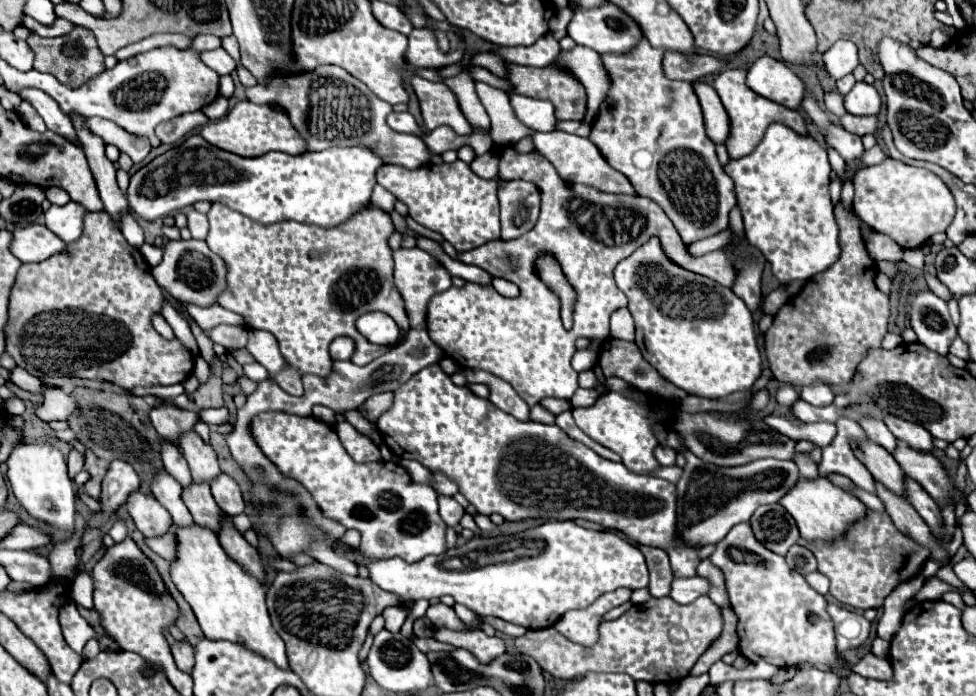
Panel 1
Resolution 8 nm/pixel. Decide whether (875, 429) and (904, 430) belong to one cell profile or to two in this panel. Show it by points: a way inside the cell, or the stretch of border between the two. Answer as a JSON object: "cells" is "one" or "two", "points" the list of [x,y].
{"cells":"two","points":[[883,419],[884,424],[888,426],[890,432],[892,432],[892,434],[897,439]]}

